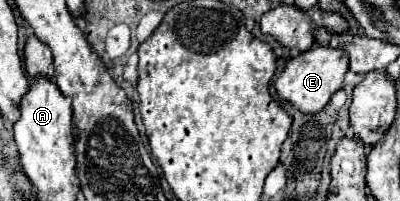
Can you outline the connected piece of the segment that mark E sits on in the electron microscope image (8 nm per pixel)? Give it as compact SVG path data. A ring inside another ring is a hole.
M313 44L307 52L299 52L293 58L287 60L285 70L281 76L275 80L277 94L291 102L297 110L305 114L315 114L327 106L331 96L343 86L345 74L349 70L349 56L347 52L339 48L329 48L329 46L319 46Z

